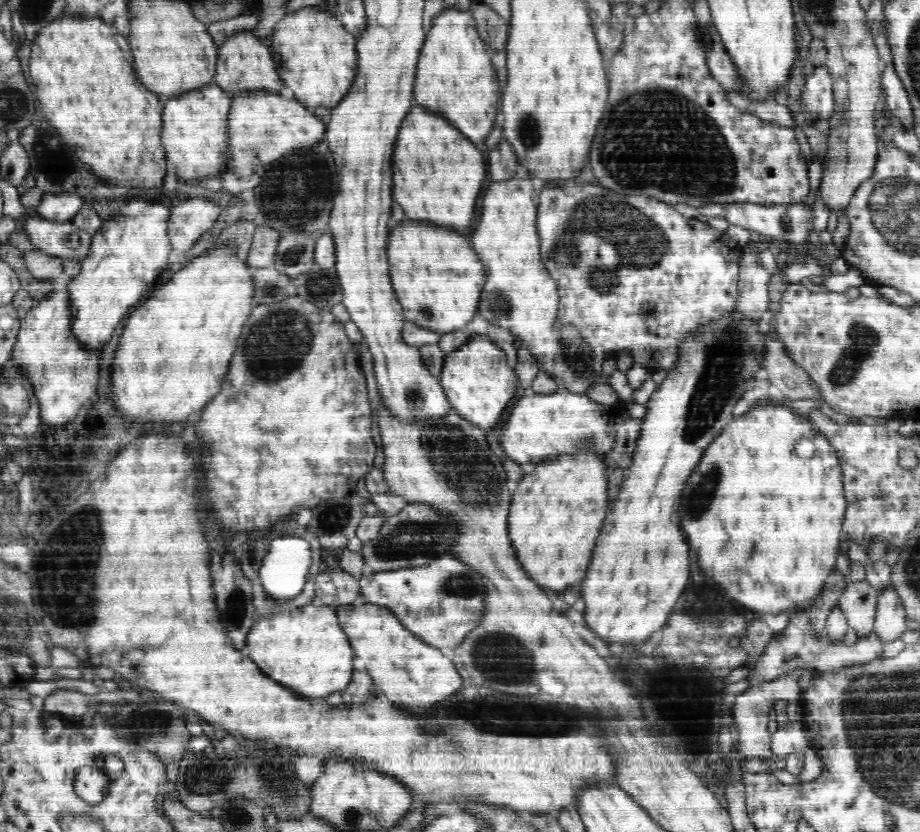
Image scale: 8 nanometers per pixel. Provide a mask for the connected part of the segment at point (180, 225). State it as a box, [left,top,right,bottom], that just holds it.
[167,197,223,253]

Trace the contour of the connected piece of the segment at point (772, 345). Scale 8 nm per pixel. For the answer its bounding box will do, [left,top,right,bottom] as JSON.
[762,336,822,400]

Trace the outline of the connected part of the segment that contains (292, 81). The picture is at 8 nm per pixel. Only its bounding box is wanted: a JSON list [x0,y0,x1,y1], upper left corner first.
[271,7,357,108]

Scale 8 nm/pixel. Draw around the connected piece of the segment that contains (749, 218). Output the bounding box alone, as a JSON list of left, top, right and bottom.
[723,200,814,244]

